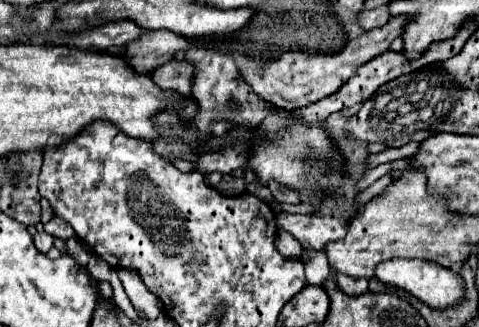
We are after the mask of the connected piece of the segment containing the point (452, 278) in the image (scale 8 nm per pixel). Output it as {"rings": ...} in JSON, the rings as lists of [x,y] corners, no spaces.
{"rings":[[[389,259],[389,263],[381,263],[381,267],[377,267],[375,277],[383,283],[409,291],[423,303],[429,303],[429,307],[449,307],[449,303],[457,303],[457,299],[463,295],[457,269],[445,271],[443,267],[433,267],[433,263],[421,263],[421,259]]]}

